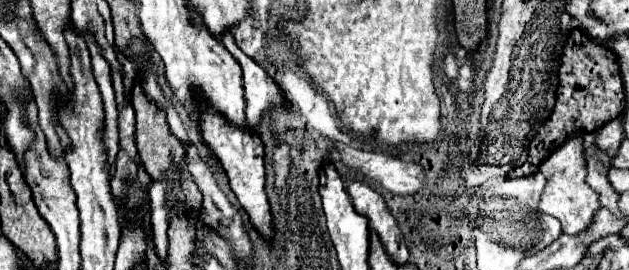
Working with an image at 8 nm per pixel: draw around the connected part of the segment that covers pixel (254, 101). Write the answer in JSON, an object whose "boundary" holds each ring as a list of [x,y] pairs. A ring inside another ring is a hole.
{"boundary":[[[230,30],[220,36],[220,42],[242,66],[246,88],[246,130],[256,130],[256,126],[262,122],[262,116],[272,110],[272,104],[282,104],[282,92],[274,80],[238,48]]]}

